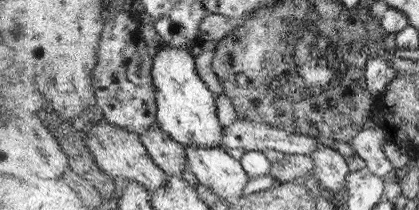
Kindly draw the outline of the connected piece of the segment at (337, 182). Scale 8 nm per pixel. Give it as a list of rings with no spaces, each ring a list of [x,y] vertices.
[[[323,142],[310,154],[310,157],[314,162],[313,175],[319,184],[331,192],[339,192],[344,188],[347,175],[350,173],[345,157],[329,147],[328,143]]]

